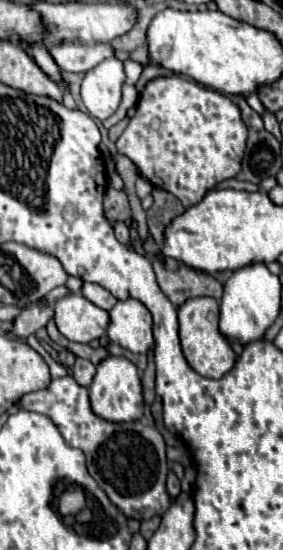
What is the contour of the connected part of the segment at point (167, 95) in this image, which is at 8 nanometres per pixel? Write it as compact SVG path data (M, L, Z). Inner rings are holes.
M177 75L157 77L145 85L135 109L137 111L127 129L117 139L117 151L129 157L137 165L139 175L145 177L153 187L173 193L183 207L189 207L199 203L201 197L215 185L237 177L245 153L247 127L241 119L241 109L227 95Z

